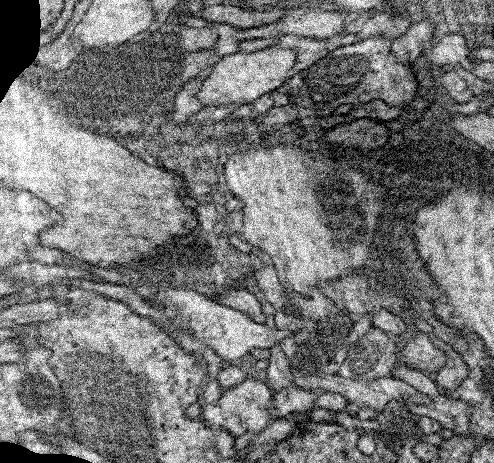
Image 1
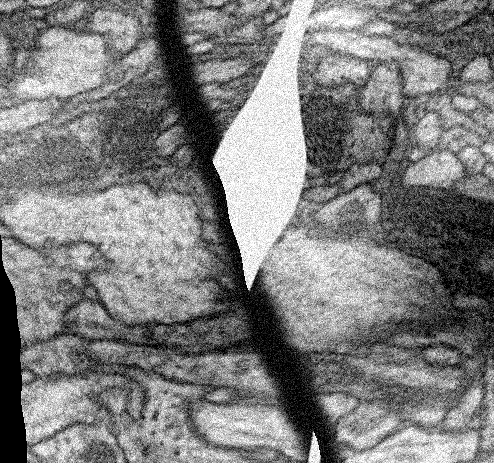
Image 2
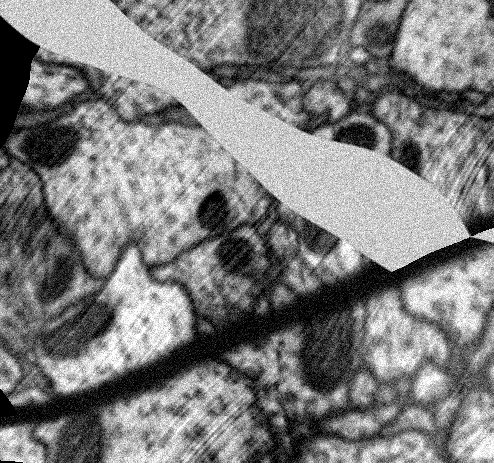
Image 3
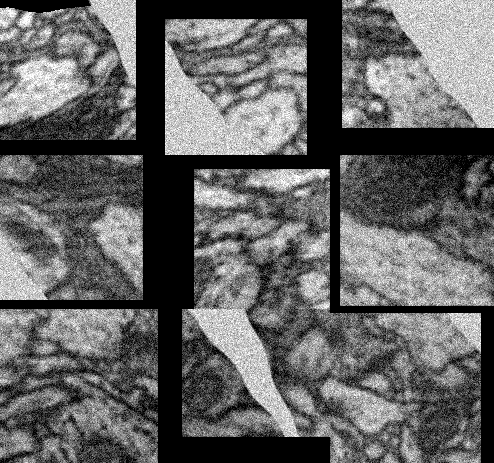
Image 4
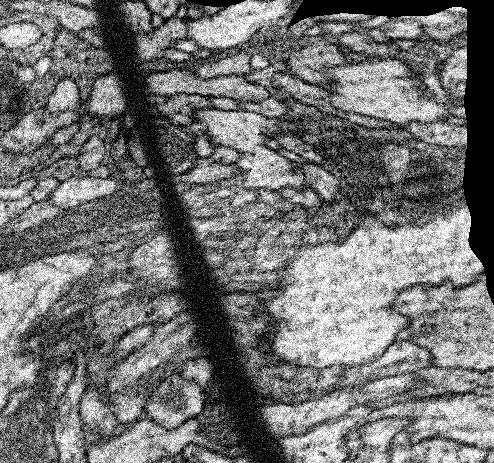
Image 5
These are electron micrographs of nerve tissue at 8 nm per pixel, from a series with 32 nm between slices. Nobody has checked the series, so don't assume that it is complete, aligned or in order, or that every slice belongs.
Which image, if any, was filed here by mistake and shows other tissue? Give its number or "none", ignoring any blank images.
3

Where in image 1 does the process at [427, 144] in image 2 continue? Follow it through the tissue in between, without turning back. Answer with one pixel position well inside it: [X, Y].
[459, 91]

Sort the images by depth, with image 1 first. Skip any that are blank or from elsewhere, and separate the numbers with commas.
1, 4, 5, 2

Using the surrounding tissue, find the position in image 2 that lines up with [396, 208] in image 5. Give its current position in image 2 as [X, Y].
[97, 174]

